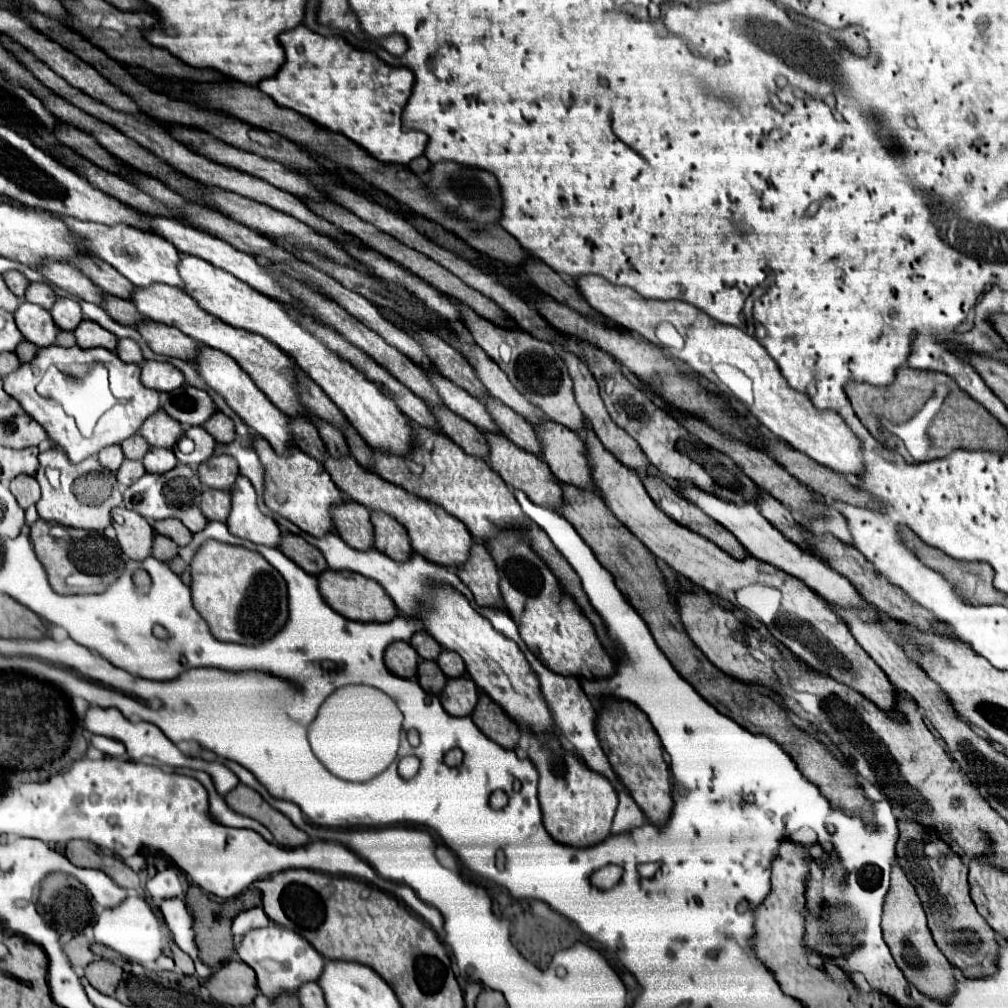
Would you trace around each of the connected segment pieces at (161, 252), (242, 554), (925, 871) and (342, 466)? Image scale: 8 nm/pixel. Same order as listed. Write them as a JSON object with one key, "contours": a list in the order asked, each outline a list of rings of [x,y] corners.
{"contours":[[[[63,218],[63,222],[67,222],[67,226],[73,226],[73,230],[79,230],[79,234],[87,238],[87,246],[91,246],[91,252],[95,252],[101,260],[111,264],[117,272],[129,278],[129,282],[133,282],[135,286],[143,288],[155,282],[163,282],[163,284],[183,288],[183,280],[177,270],[181,256],[177,248],[165,238],[157,234],[149,234],[149,232],[139,232],[131,226],[103,226],[103,224],[81,222],[75,218]]],[[[207,540],[195,558],[189,564],[191,568],[191,596],[193,606],[209,624],[211,634],[221,642],[237,642],[237,644],[261,644],[273,638],[287,620],[287,586],[281,574],[259,554],[245,550],[241,546],[221,544],[217,540]]],[[[899,822],[899,830],[901,836],[897,846],[897,862],[923,902],[935,944],[945,958],[963,972],[963,976],[987,978],[995,974],[999,940],[991,926],[987,926],[985,918],[981,918],[975,910],[975,904],[969,896],[965,862],[947,844],[943,844],[933,830],[927,832],[927,828],[913,822]]],[[[343,456],[343,458],[327,458],[325,460],[325,468],[329,472],[329,476],[333,478],[335,486],[353,502],[363,504],[369,510],[377,510],[377,512],[385,512],[391,518],[395,518],[399,524],[405,526],[411,546],[417,554],[421,554],[423,558],[437,562],[439,566],[461,566],[465,564],[465,560],[469,558],[469,550],[473,544],[473,536],[469,534],[467,528],[463,528],[463,524],[453,518],[451,514],[447,514],[441,506],[431,504],[427,500],[421,500],[415,494],[409,494],[407,490],[383,480],[381,476],[365,470],[363,466],[359,466],[355,462],[355,458],[351,456]]]]}

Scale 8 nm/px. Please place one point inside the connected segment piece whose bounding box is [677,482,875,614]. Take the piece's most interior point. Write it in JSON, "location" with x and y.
{"location":[759,538]}

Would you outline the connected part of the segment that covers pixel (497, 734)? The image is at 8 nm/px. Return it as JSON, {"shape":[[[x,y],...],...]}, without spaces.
{"shape":[[[481,694],[477,708],[471,714],[475,726],[493,742],[497,742],[499,746],[513,750],[519,742],[519,728],[517,724],[487,696]]]}

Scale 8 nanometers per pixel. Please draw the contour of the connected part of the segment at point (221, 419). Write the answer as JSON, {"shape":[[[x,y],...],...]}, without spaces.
{"shape":[[[215,412],[205,424],[203,428],[207,432],[213,434],[213,438],[219,442],[219,444],[229,444],[231,440],[235,440],[235,426],[231,422],[231,418],[227,418],[225,414],[221,412]]]}

